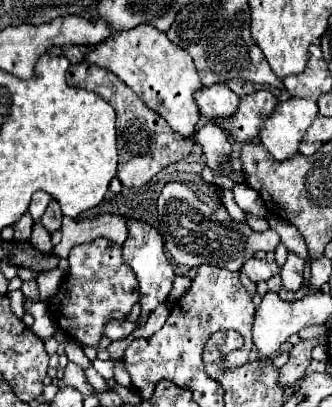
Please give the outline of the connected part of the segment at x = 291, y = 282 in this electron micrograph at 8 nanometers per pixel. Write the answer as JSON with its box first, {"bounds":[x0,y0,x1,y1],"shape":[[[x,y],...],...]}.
{"bounds":[282,253,304,291],"shape":[[[288,253],[286,257],[286,263],[282,267],[282,285],[288,289],[288,291],[298,291],[298,287],[302,285],[302,271],[304,271],[304,259],[300,259],[296,253]]]}

